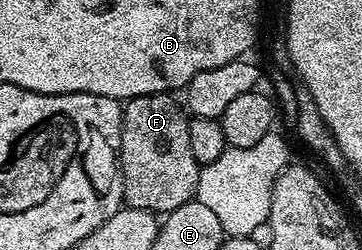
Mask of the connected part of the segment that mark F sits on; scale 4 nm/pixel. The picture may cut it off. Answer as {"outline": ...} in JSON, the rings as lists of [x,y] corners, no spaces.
{"outline":[[[165,93],[132,97],[123,105],[123,130],[119,140],[119,171],[123,175],[123,199],[132,209],[166,215],[177,207],[196,200],[201,166],[193,159],[189,147],[191,121],[184,106],[174,101],[174,96]]]}

